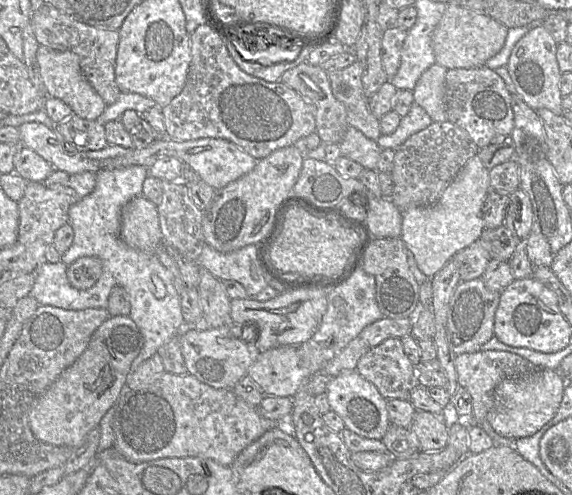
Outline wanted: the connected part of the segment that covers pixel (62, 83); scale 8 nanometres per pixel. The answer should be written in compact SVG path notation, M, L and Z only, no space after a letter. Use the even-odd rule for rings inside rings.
M39 46L37 61L47 97L62 100L70 106L75 115L86 120L97 120L105 111L108 105L82 74L77 54L71 51L58 51L46 46Z

